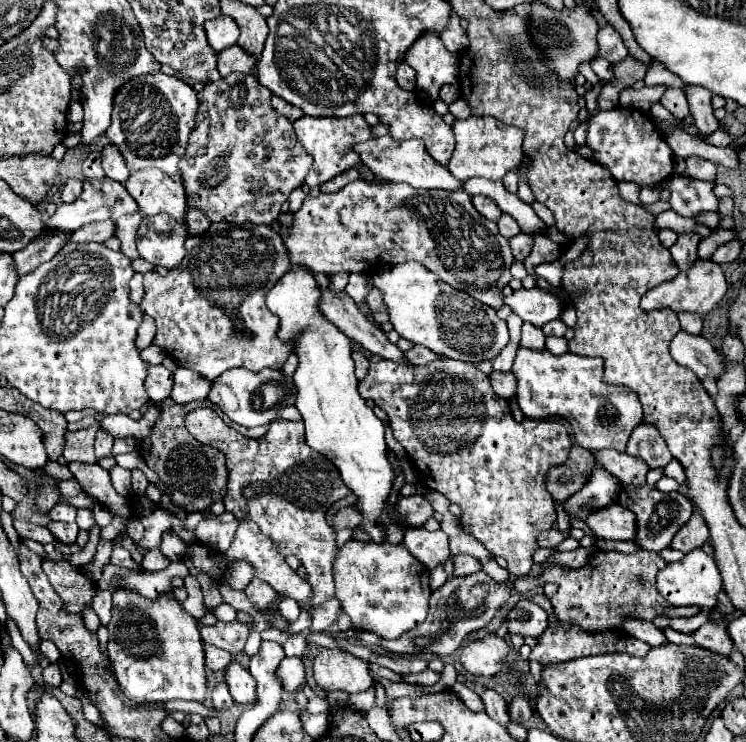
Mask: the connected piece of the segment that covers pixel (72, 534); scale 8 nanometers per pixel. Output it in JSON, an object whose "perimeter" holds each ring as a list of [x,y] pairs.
{"perimeter":[[[51,523],[47,525],[47,529],[61,541],[61,543],[73,543],[77,533],[79,533],[79,527],[75,523]]]}

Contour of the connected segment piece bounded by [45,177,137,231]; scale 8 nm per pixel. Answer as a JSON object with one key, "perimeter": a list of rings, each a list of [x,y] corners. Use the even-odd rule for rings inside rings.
{"perimeter":[[[85,179],[83,183],[83,193],[79,195],[79,199],[75,199],[73,203],[69,205],[59,205],[55,215],[49,217],[45,221],[45,227],[47,229],[63,229],[63,231],[75,231],[87,223],[93,223],[93,221],[105,221],[105,219],[113,219],[117,221],[121,215],[127,215],[127,213],[133,213],[137,211],[137,203],[135,199],[127,193],[125,185],[123,183],[115,183],[113,179]]]}

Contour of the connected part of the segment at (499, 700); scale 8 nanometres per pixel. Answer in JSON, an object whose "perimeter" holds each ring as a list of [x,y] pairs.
{"perimeter":[[[485,689],[485,693],[481,695],[481,699],[485,701],[485,711],[491,719],[495,719],[497,723],[501,725],[507,725],[509,723],[509,717],[507,717],[507,705],[505,705],[505,699],[495,691],[495,689]]]}

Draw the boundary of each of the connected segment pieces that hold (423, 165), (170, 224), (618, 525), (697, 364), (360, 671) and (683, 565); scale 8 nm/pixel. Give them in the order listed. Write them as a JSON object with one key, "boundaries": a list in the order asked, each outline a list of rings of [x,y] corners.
{"boundaries":[[[[389,135],[379,139],[369,139],[365,143],[355,145],[355,151],[361,157],[361,163],[379,179],[379,181],[393,181],[393,183],[409,183],[415,189],[447,189],[457,191],[461,183],[449,173],[447,167],[437,165],[431,155],[425,149],[425,143],[421,139],[407,139],[407,141],[395,141]]],[[[169,215],[143,217],[137,233],[137,251],[149,263],[171,269],[185,257],[185,239],[185,223],[173,221]]],[[[619,503],[603,507],[603,511],[593,511],[585,523],[599,539],[629,541],[635,537],[635,515]]],[[[679,331],[671,341],[671,357],[679,365],[691,369],[699,379],[703,379],[705,375],[711,375],[713,379],[717,379],[723,373],[721,355],[701,335]]],[[[319,649],[313,663],[315,681],[323,689],[343,689],[349,693],[365,691],[373,683],[369,663],[341,649]]],[[[703,549],[689,551],[681,561],[667,563],[657,575],[657,591],[675,607],[679,605],[697,605],[697,607],[715,607],[715,595],[723,589],[723,581],[713,557],[709,557]]]]}

